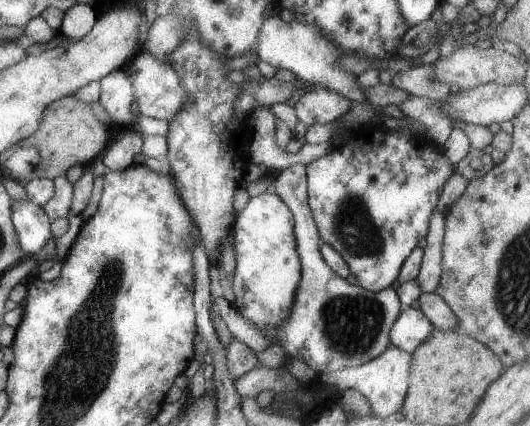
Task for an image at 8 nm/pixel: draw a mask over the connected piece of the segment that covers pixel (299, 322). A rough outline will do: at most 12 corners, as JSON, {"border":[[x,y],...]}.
{"border":[[306,167],[268,192],[292,211],[301,279],[275,338],[310,372],[360,367],[403,309],[322,256]]}

